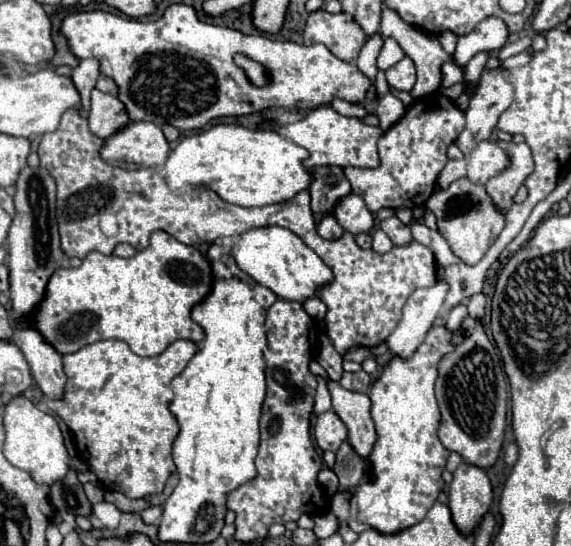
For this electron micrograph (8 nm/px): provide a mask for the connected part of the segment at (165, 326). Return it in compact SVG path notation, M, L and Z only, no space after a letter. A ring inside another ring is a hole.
M156 231L150 245L130 259L92 251L80 267L58 269L46 285L44 299L36 305L32 325L60 355L102 339L122 339L136 355L154 357L178 339L196 343L204 339L204 331L190 319L190 311L210 287L212 273L206 257L172 235Z

